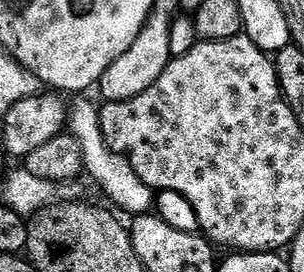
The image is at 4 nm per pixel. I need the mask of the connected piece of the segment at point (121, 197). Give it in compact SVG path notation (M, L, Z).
M76 95L70 103L69 110L71 119L68 121L68 131L75 135L82 146L82 160L84 173L91 176L108 198L120 211L127 211L131 216L143 216L153 204L154 189L147 185L138 173L130 166L130 163L122 158L118 151L110 148L107 138L104 136L103 128L100 124L100 109L95 106L86 95Z

